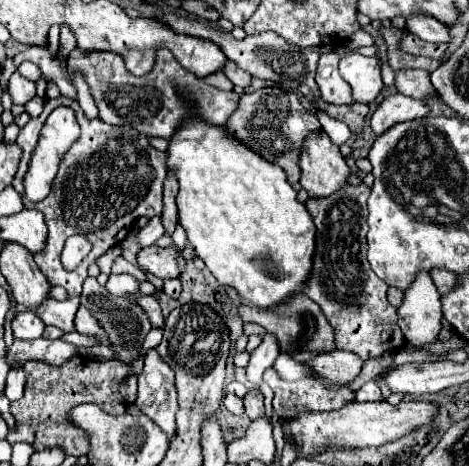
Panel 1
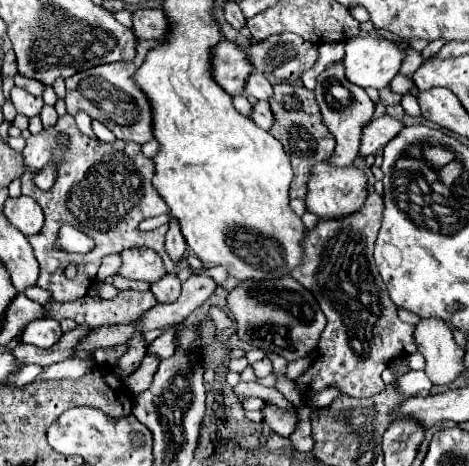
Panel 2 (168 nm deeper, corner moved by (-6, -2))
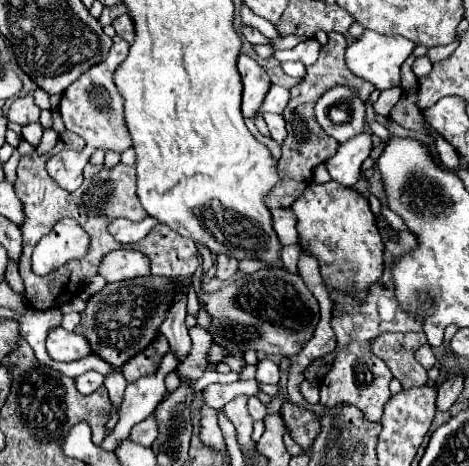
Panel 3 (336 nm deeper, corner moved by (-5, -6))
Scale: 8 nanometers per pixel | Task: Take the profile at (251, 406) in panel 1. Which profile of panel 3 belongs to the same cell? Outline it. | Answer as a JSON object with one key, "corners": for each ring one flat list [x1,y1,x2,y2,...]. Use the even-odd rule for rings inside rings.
{"corners":[[285,402,281,406,279,414,281,414,291,438,299,446,303,446,303,450,307,450,319,432,319,420,309,410,305,410,293,402]]}

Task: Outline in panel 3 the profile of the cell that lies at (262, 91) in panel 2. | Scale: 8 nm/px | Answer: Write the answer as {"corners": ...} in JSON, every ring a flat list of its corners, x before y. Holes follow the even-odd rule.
{"corners":[[271,84,265,100,263,100,263,108,261,112,275,112,275,114,281,114,283,108,287,106,287,100,289,100,289,90,283,88,283,86,277,86,277,84]]}

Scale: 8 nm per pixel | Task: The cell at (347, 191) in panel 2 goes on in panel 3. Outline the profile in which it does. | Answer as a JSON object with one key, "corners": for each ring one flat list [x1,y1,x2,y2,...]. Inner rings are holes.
{"corners":[[335,180,325,184,311,182,291,210,297,214,299,242,319,260,325,284,337,288,353,284,359,290,359,298,363,298,367,286,383,272,383,240,367,198,355,188,343,188,343,184]]}

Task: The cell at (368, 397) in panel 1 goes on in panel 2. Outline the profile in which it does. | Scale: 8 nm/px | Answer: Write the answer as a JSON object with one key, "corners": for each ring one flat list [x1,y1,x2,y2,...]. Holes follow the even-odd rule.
{"corners":[[412,370,408,374,404,374,402,378,398,378,398,392,400,394,412,394,416,396,420,390,430,390,434,384,428,380,428,376,424,374,424,370]]}

